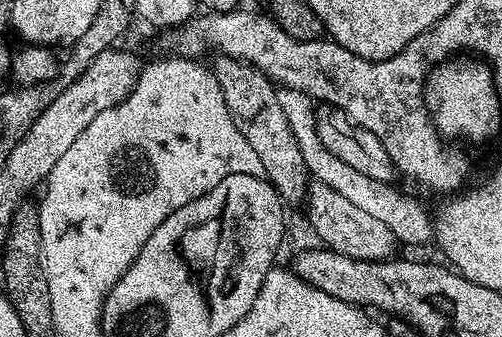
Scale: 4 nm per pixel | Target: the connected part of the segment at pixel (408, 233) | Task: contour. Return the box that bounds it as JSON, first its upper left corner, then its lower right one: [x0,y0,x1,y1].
[278,89,435,246]

